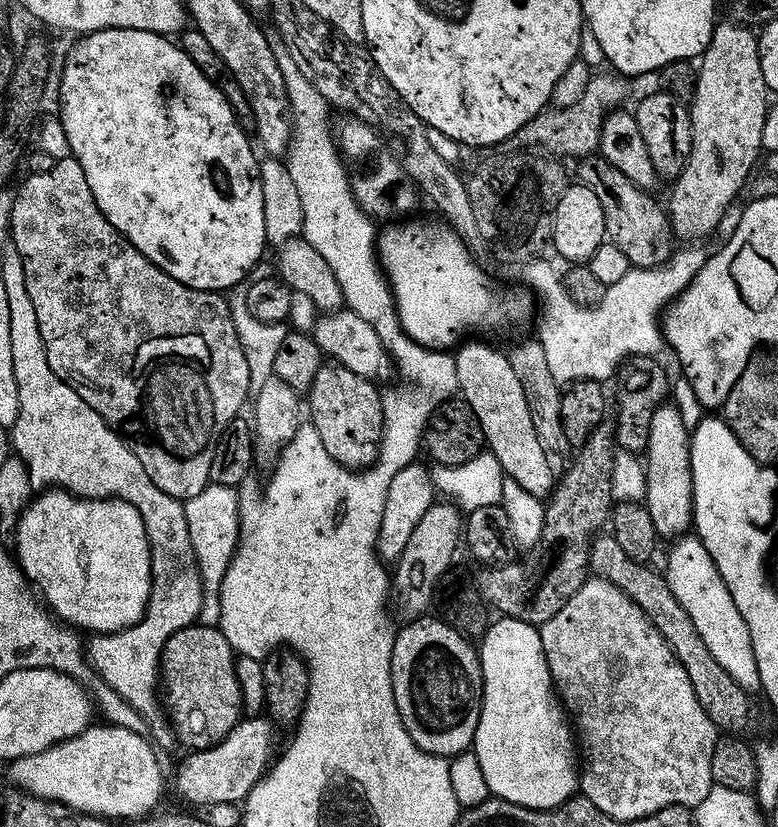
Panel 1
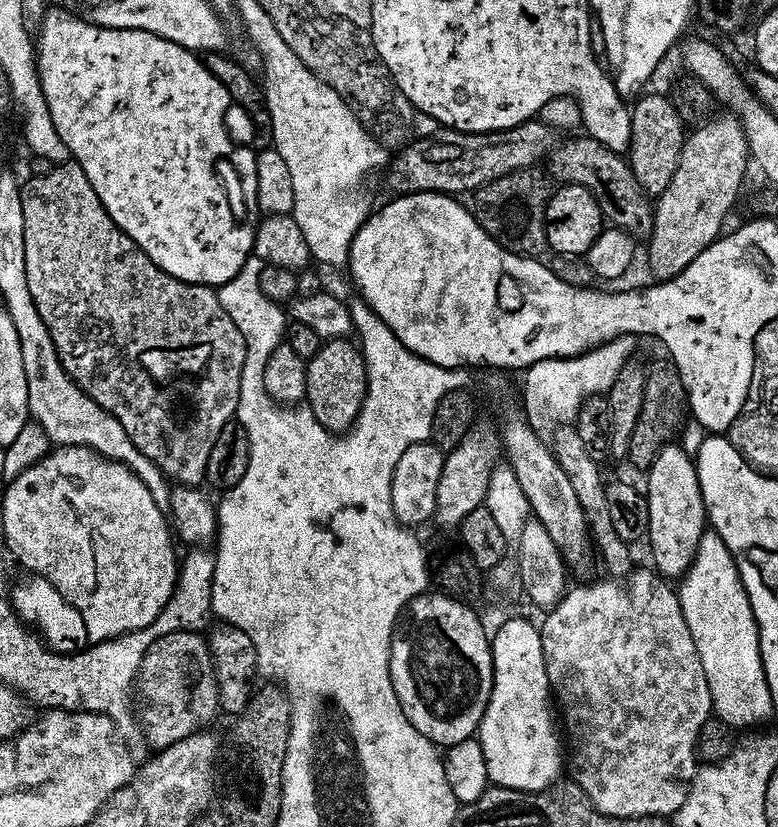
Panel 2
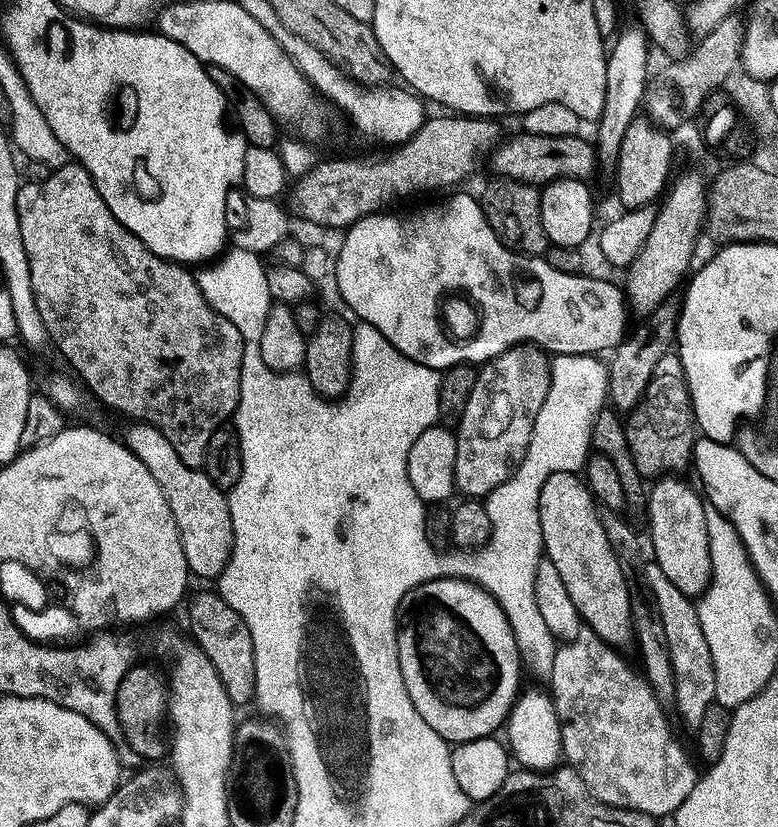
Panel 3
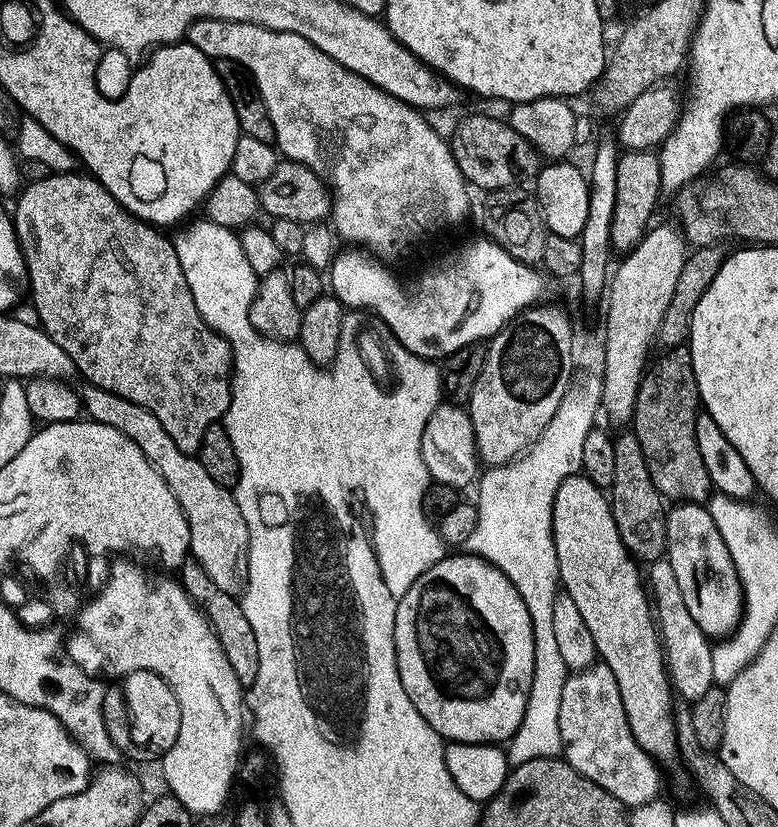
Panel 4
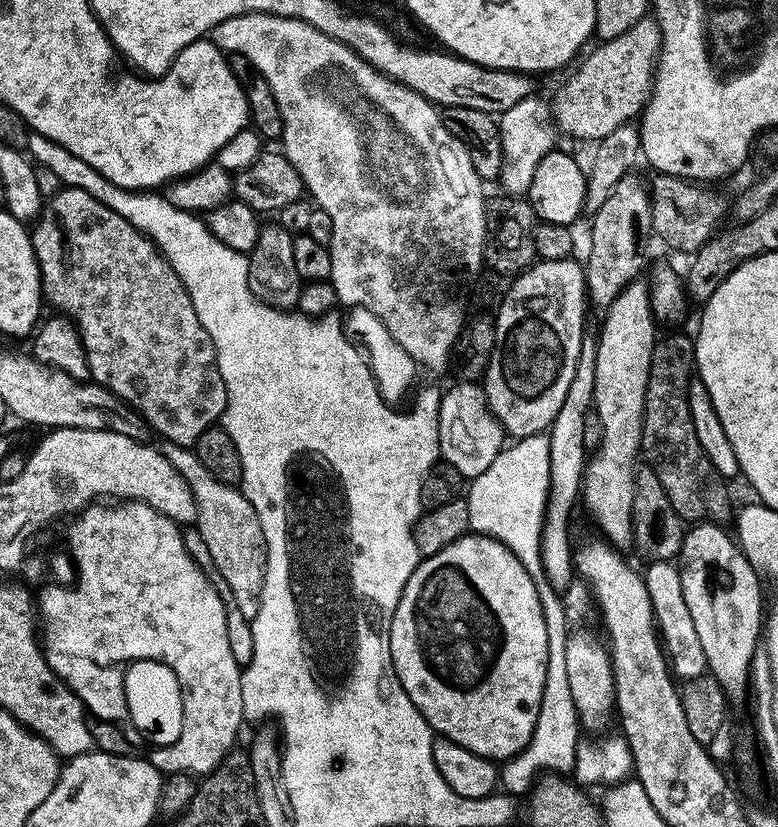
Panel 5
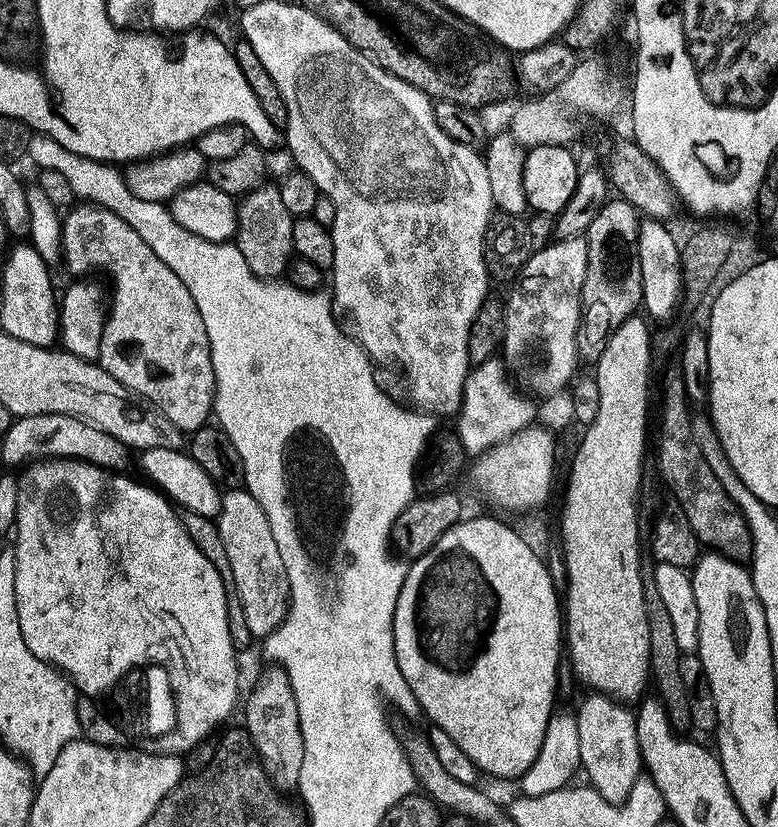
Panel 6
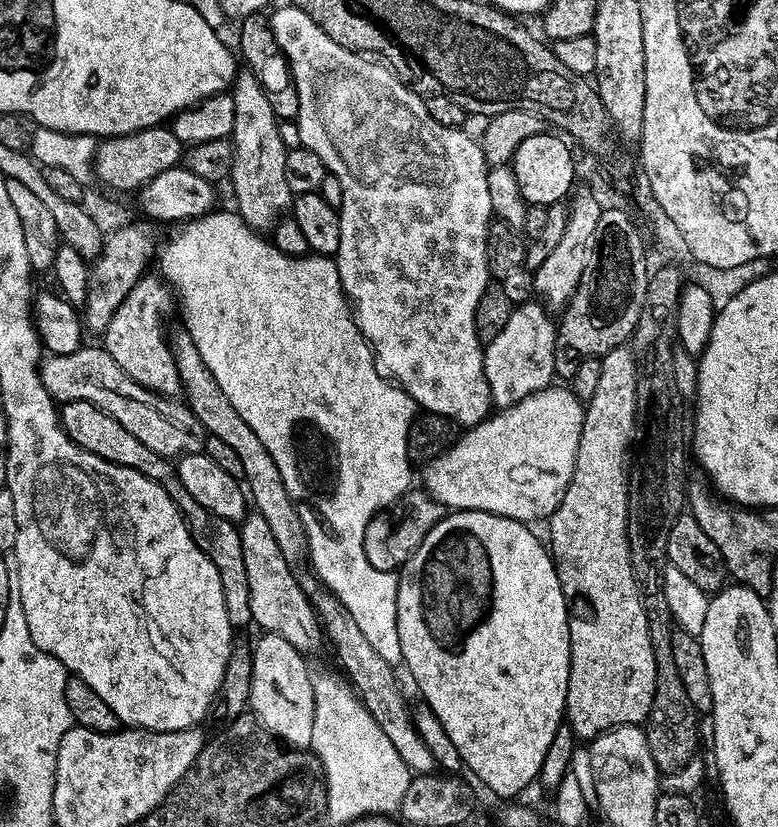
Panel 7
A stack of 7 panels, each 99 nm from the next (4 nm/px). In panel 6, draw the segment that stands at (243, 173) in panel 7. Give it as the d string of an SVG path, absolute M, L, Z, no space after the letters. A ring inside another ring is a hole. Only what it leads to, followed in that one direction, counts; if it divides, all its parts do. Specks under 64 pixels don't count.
M265 182L248 193L239 201L236 209L238 226L234 237L242 258L246 258L246 266L255 276L261 278L280 278L289 271L293 259L292 221L294 217L286 210L282 202L282 194L275 183Z

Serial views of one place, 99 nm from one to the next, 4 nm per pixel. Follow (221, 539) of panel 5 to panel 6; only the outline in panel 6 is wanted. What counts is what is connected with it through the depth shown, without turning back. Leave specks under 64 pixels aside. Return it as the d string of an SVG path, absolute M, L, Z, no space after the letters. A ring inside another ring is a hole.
M228 490L223 493L220 515L215 517L215 522L218 534L222 538L222 546L226 546L230 574L234 574L231 587L234 589L234 595L242 602L242 614L246 618L246 626L250 626L253 638L265 638L283 623L289 610L286 566L282 562L282 554L278 554L278 542L274 540L270 518L266 518L266 510L262 510L262 506L258 506L256 499L246 490Z

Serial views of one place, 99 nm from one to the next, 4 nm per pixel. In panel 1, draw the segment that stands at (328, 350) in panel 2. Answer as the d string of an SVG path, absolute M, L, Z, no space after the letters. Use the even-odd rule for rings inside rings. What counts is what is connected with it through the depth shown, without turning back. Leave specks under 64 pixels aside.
M325 362L321 364L318 374L314 374L314 382L309 386L306 393L306 412L310 417L310 423L314 430L318 430L318 438L322 438L322 446L326 446L326 454L330 454L330 458L334 458L334 462L338 462L343 468L350 468L353 470L363 470L368 467L376 458L380 437L384 435L384 411L382 410L382 402L380 401L382 392L373 381L362 378L358 374L354 374L354 370L346 370L346 366L337 364L335 362Z

